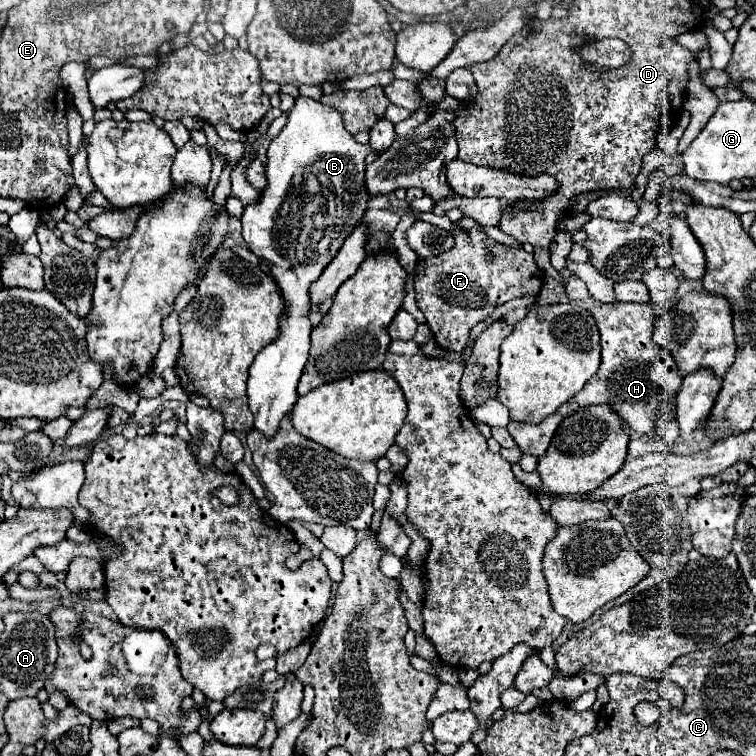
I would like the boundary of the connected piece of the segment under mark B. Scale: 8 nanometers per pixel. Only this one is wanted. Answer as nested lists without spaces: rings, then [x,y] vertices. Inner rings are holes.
[[[299,96],[293,108],[287,112],[287,124],[271,140],[267,148],[267,186],[261,190],[257,202],[247,204],[241,216],[243,238],[249,250],[269,264],[269,272],[279,286],[283,298],[283,312],[279,318],[279,336],[267,344],[249,368],[247,396],[249,408],[255,416],[255,428],[265,436],[273,436],[283,414],[291,412],[299,394],[297,384],[303,374],[309,348],[311,348],[311,294],[309,286],[321,276],[323,268],[333,260],[343,238],[359,224],[367,210],[369,196],[365,192],[365,156],[371,152],[369,146],[359,144],[345,128],[341,112],[335,106],[323,104],[319,100]],[[333,190],[337,190],[337,204],[333,200]]]

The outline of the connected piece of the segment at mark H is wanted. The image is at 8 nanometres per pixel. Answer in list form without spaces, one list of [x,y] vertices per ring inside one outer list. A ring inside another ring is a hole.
[[[597,302],[591,310],[597,328],[601,332],[601,364],[597,374],[583,386],[581,392],[577,392],[569,402],[565,402],[559,410],[555,410],[551,416],[545,418],[545,422],[539,424],[525,424],[511,420],[507,424],[507,430],[511,438],[517,442],[523,454],[543,456],[551,436],[555,434],[557,426],[579,408],[587,406],[609,406],[613,412],[619,414],[625,428],[635,434],[651,434],[657,428],[659,422],[659,408],[675,400],[677,390],[683,382],[679,376],[677,364],[673,358],[669,358],[669,350],[661,350],[651,334],[655,326],[655,314],[651,310],[651,304],[629,304],[629,302]]]

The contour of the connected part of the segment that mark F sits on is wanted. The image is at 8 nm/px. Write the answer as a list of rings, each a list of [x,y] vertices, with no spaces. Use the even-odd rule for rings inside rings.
[[[481,230],[457,232],[457,246],[453,250],[443,252],[433,258],[419,258],[419,262],[415,266],[417,308],[427,318],[427,324],[433,330],[437,344],[449,352],[463,352],[469,330],[477,322],[483,322],[497,306],[501,306],[517,296],[537,294],[541,286],[543,286],[541,270],[537,268],[533,254],[527,254],[523,248],[505,248],[491,238],[485,238],[485,234]]]

